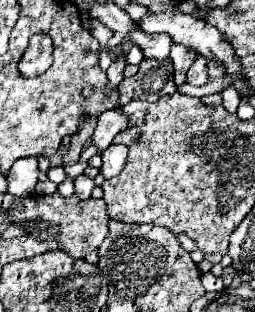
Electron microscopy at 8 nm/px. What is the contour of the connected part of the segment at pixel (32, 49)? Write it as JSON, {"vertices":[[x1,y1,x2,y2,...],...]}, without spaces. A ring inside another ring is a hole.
{"vertices":[[34,35,30,39,18,69,24,77,38,77,52,65,52,39,48,35]]}

